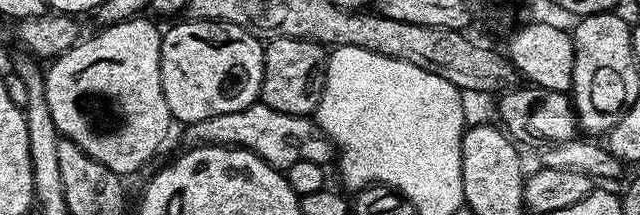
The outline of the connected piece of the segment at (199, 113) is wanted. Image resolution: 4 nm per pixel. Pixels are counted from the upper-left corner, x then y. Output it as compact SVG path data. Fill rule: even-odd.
M204 19L186 22L162 32L161 85L172 116L186 125L217 117L221 113L237 113L237 109L245 109L256 102L263 80L264 44L233 23L210 23Z

